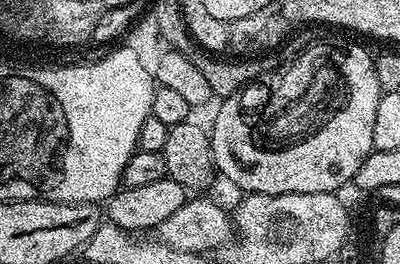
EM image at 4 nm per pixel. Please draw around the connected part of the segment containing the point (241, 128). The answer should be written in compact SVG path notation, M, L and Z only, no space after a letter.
M352 43L352 53L342 59L344 74L348 77L348 85L352 85L352 101L348 101L348 109L336 116L336 121L326 122L322 128L304 135L301 141L288 145L285 149L276 149L277 125L260 125L256 133L252 133L252 125L248 121L240 121L240 109L236 109L236 101L229 97L219 102L220 110L210 124L212 138L212 160L215 168L228 181L233 181L238 188L248 193L336 193L344 184L351 182L356 172L373 151L374 115L378 115L378 103L381 91L378 87L378 74L374 71L374 57L367 53L360 43Z

